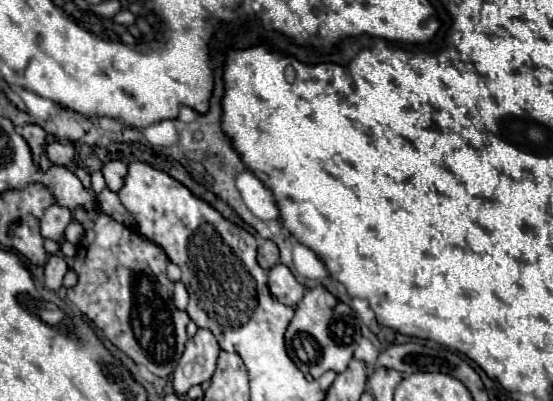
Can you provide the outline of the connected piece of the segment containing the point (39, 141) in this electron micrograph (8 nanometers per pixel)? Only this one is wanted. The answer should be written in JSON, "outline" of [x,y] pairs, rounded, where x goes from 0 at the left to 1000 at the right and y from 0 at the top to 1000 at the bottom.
{"outline":[[[43,314],[43,319],[36,319],[36,334],[51,354],[51,364],[58,374],[58,394],[69,409],[72,389],[80,384],[80,369],[83,369],[83,329],[72,314]]]}

